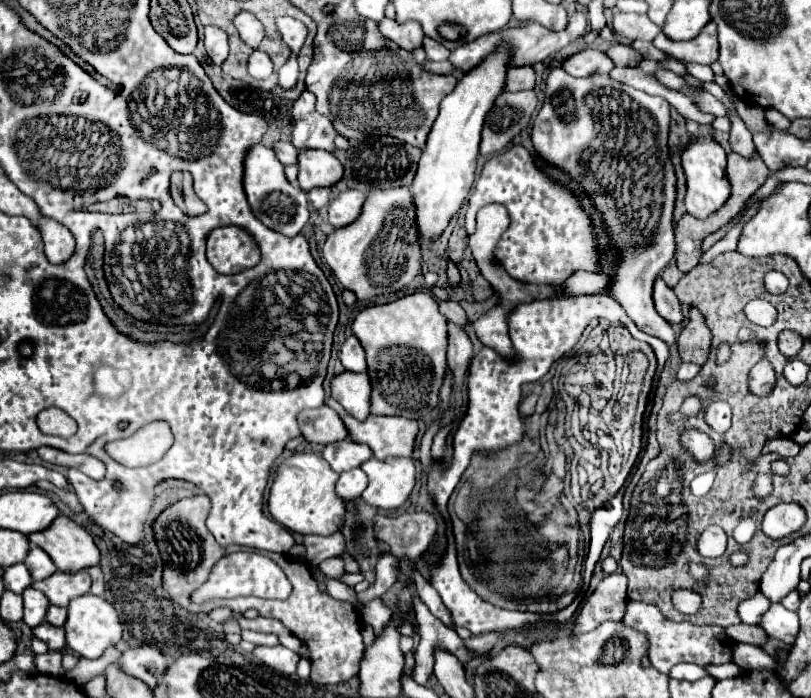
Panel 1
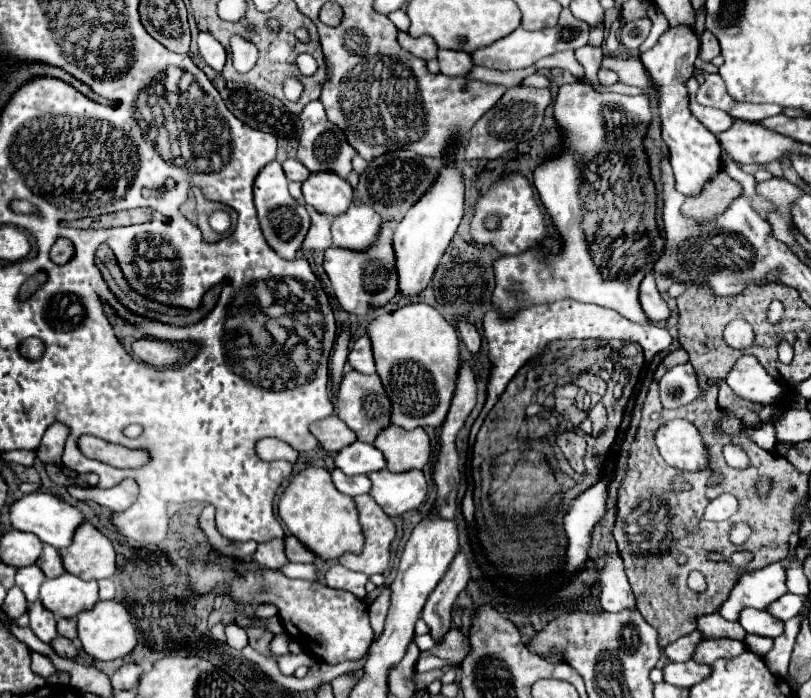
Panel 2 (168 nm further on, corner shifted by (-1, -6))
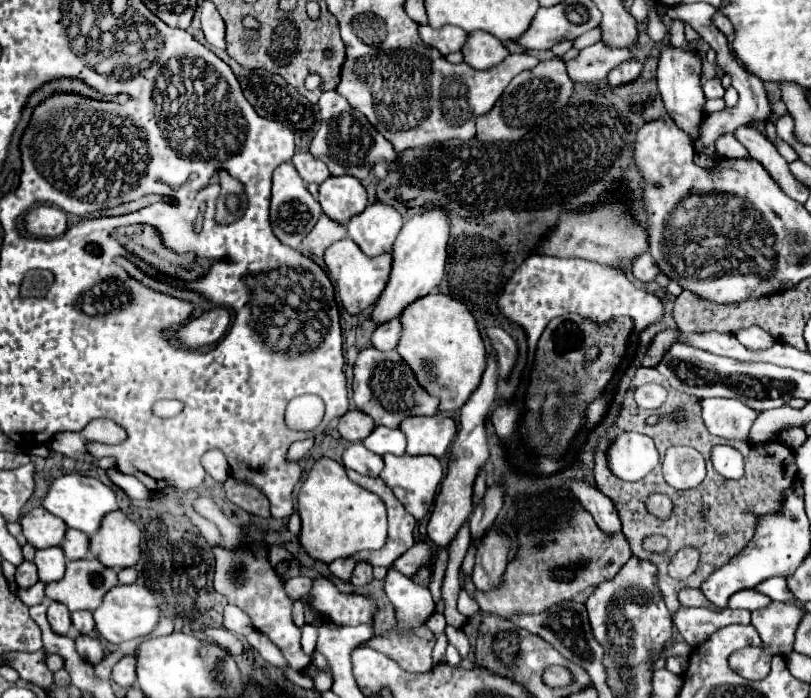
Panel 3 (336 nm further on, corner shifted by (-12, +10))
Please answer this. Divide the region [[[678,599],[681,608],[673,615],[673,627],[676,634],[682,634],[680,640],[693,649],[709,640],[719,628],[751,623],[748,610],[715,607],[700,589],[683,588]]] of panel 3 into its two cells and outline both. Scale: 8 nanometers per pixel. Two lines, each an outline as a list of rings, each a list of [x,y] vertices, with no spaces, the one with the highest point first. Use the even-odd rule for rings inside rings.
[[[683,588],[678,599],[681,607],[702,607],[713,610],[713,612],[722,612],[723,610],[723,608],[715,607],[715,605],[711,604],[700,589]]]
[[[681,607],[674,613],[672,623],[676,634],[682,634],[679,636],[680,640],[696,649],[719,628],[751,623],[751,613],[748,610],[733,610],[728,607],[722,612],[713,612],[702,607]]]

